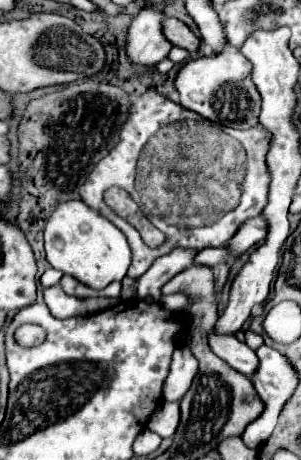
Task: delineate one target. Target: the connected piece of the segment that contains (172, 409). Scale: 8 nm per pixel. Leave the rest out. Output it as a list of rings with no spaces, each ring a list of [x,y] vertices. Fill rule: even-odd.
[[[160,402],[154,414],[150,416],[146,428],[154,430],[162,438],[174,436],[180,420],[180,404],[178,402]]]

